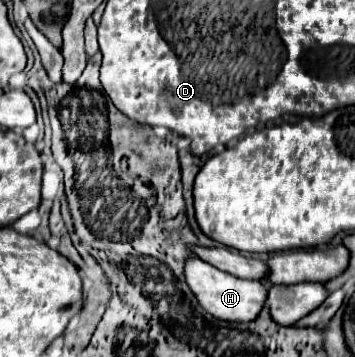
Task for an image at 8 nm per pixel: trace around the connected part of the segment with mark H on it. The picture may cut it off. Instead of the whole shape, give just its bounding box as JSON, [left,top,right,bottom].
[184,258,268,322]

